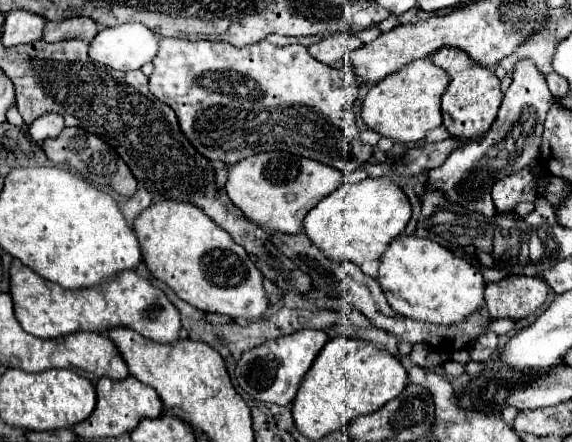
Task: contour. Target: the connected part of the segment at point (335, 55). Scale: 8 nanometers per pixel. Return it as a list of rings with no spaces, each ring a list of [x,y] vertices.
[[[334,33],[310,45],[308,53],[320,63],[326,63],[328,67],[342,67],[344,71],[350,73],[352,67],[344,61],[344,57],[358,47],[362,47],[362,41],[354,33]]]

